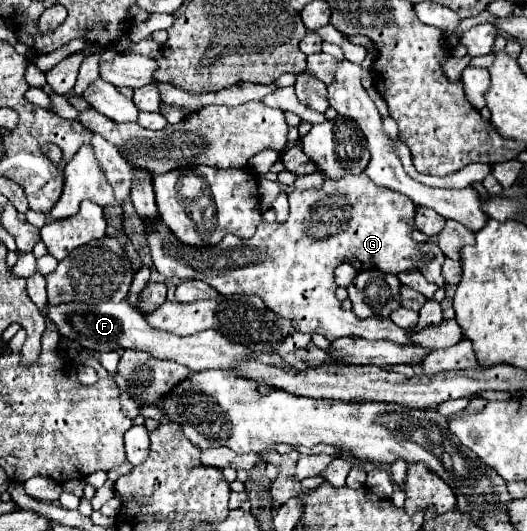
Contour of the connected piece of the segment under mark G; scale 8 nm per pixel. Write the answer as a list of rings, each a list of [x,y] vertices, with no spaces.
[[[364,173],[360,175],[344,175],[340,181],[326,179],[324,189],[310,189],[310,191],[292,191],[290,193],[290,217],[284,225],[278,223],[260,223],[256,235],[252,239],[238,239],[234,235],[226,235],[220,245],[214,247],[188,247],[180,243],[172,231],[158,219],[156,223],[150,223],[146,227],[146,239],[152,249],[152,261],[158,273],[162,273],[166,279],[200,279],[214,287],[220,295],[258,295],[264,301],[264,307],[274,311],[276,315],[290,319],[292,327],[300,333],[320,333],[328,341],[334,341],[338,337],[362,337],[370,341],[386,339],[396,345],[410,345],[410,335],[392,323],[390,319],[358,319],[354,313],[344,311],[340,307],[340,301],[336,299],[336,283],[334,283],[334,269],[338,263],[352,263],[358,271],[376,267],[384,273],[402,273],[412,267],[418,267],[420,263],[430,261],[430,257],[418,253],[420,243],[416,243],[410,237],[410,231],[414,229],[410,225],[410,219],[414,215],[414,203],[404,197],[398,191],[392,191],[388,187],[380,187],[372,183]]]

